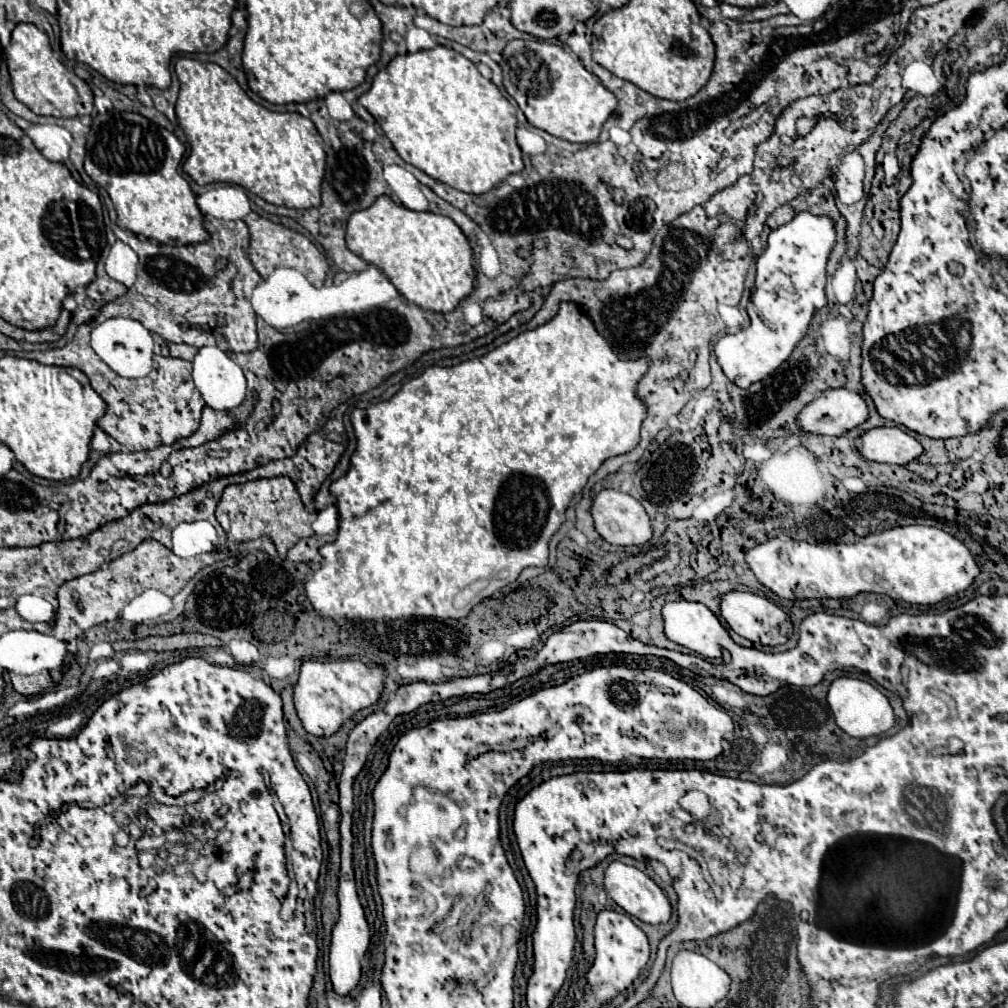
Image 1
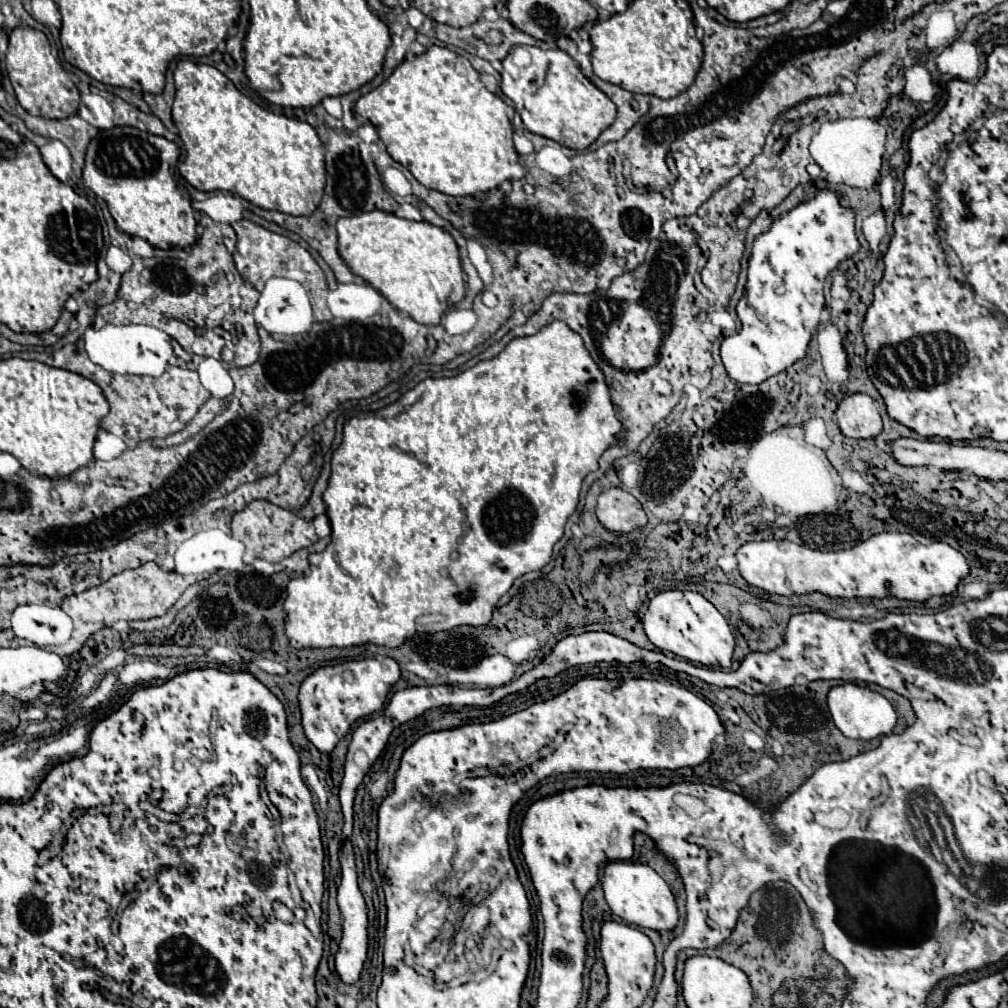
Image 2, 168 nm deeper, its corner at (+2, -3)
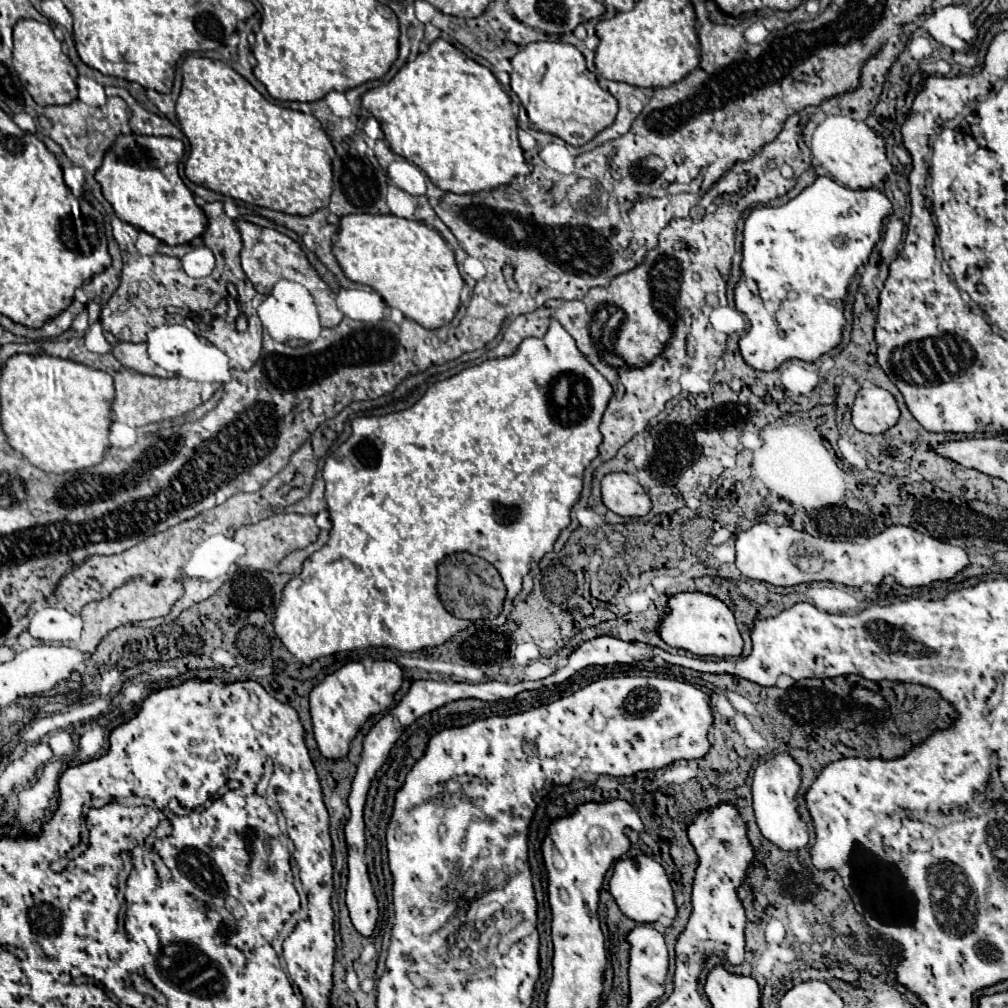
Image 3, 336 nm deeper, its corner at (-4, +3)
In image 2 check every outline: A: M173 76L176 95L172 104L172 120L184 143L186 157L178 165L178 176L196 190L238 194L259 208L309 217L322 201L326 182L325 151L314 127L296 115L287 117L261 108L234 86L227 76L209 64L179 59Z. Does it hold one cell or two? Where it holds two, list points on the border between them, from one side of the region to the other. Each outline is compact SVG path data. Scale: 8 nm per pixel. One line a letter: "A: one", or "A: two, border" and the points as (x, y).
A: one

